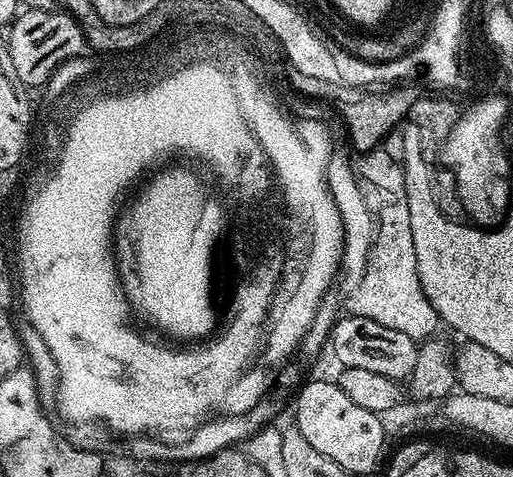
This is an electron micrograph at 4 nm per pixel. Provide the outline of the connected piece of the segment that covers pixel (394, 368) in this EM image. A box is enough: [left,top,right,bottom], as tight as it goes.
[329,317,420,383]

